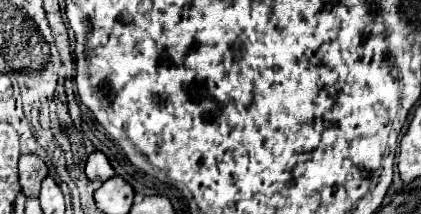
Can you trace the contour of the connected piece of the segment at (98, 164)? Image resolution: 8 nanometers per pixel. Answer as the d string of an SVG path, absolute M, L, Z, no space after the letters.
M96 151L96 153L92 153L88 157L88 161L86 161L86 177L90 181L98 181L98 183L104 183L108 177L114 177L114 169L108 163L104 153Z

